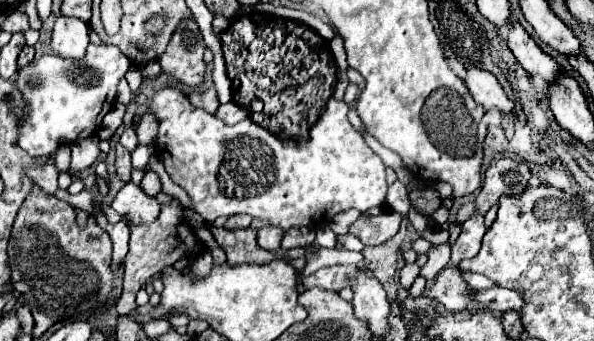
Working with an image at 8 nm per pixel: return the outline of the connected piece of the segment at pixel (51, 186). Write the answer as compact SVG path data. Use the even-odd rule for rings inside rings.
M54 163L30 169L30 179L50 195L54 195L58 191L58 171L56 171Z

